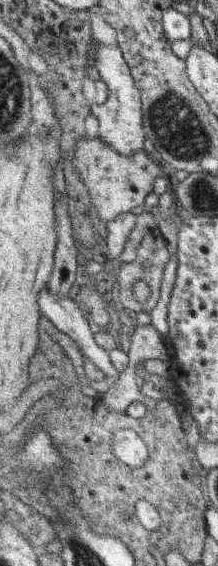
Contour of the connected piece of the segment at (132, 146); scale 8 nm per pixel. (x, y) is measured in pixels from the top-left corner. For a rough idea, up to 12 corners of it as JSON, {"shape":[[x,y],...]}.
{"shape":[[97,43],[95,75],[110,88],[90,105],[98,137],[121,154],[148,139],[140,88],[119,44]]}

